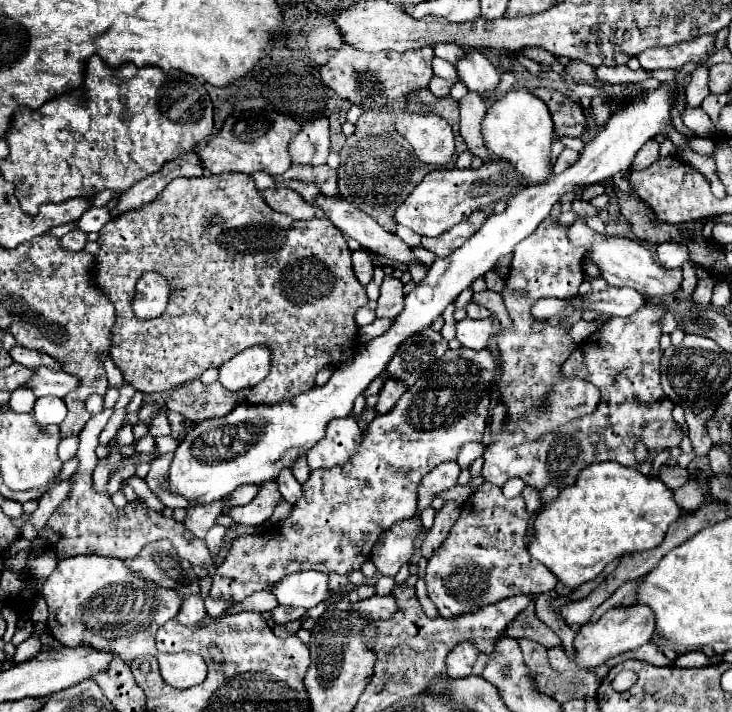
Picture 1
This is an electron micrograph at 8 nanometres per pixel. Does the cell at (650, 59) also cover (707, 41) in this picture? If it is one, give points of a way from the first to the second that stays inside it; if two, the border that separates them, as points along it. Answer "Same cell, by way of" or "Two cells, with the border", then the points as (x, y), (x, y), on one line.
Same cell, by way of (665, 61)

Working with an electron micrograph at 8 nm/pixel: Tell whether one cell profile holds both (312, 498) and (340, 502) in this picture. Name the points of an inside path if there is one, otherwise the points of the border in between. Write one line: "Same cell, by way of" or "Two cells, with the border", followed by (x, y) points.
Same cell, by way of (327, 503)

